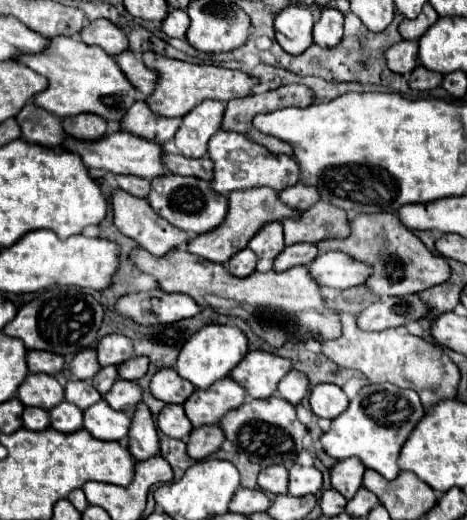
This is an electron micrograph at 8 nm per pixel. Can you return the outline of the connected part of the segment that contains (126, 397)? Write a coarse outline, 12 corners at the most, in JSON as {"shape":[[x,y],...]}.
{"shape":[[116,380],[102,396],[110,408],[134,414],[142,400],[136,382]]}

